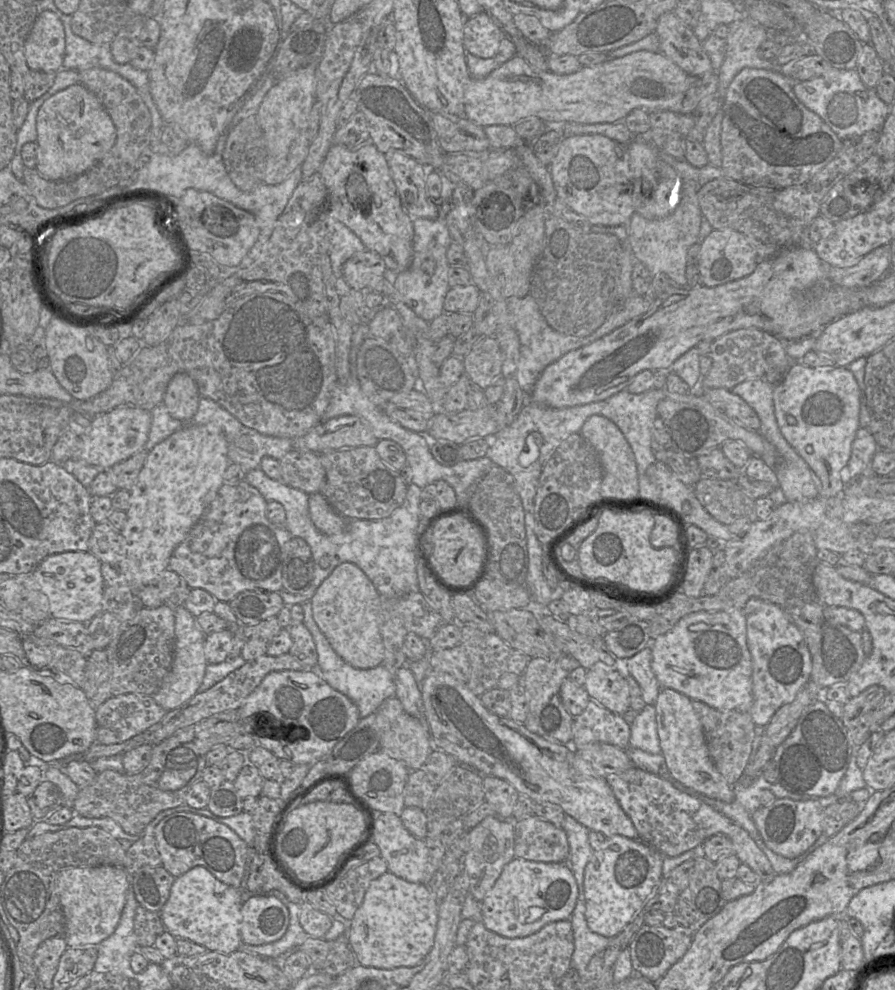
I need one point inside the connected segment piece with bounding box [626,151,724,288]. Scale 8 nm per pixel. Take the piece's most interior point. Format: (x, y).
(662, 244)

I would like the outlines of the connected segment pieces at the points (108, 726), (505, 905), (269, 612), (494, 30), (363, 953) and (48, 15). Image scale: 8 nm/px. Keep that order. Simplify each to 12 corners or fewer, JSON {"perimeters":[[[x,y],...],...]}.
{"perimeters":[[[152,696],[96,709],[96,742],[125,742],[167,713]],[[515,857],[480,902],[479,920],[524,938],[569,920],[567,863]],[[244,591],[228,603],[244,626],[276,618],[278,592]],[[486,12],[465,19],[468,53],[493,58],[504,37]],[[373,880],[344,931],[357,963],[419,965],[438,904],[426,884]],[[41,10],[25,41],[36,71],[63,68],[63,23]]]}

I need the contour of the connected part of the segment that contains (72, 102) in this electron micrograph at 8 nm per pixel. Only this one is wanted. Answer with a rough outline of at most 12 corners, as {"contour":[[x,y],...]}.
{"contour":[[81,83],[40,107],[36,170],[79,176],[116,127]]}

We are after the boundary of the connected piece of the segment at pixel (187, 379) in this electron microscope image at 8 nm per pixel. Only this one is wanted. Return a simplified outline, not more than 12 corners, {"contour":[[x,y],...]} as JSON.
{"contour":[[186,373],[170,380],[163,404],[172,417],[191,423],[200,393]]}

